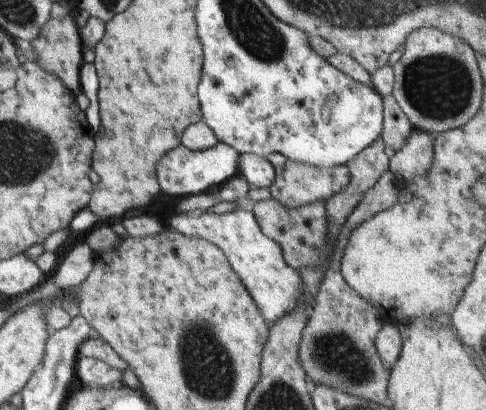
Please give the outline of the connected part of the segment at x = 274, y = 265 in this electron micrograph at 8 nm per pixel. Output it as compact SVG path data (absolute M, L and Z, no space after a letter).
M237 208L227 214L202 212L198 216L178 212L168 220L167 226L184 236L206 239L218 246L228 258L232 270L244 282L244 288L256 302L266 323L280 322L280 318L290 314L300 298L304 298L304 282L299 270L288 266L280 244L260 230L252 211Z

